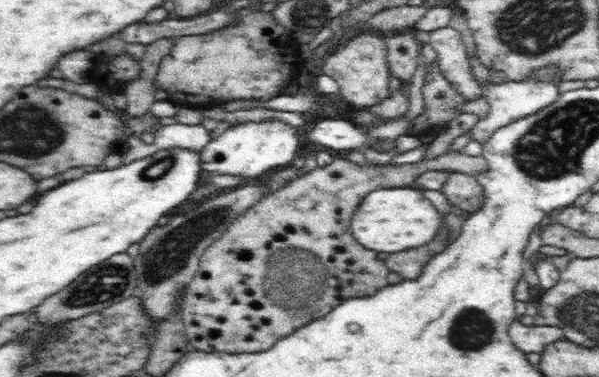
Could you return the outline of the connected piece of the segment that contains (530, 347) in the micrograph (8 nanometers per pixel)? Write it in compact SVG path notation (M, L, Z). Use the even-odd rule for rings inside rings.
M517 318L509 324L507 333L511 341L525 353L538 354L558 340L563 340L562 332L555 326L540 325L538 323L527 326Z

